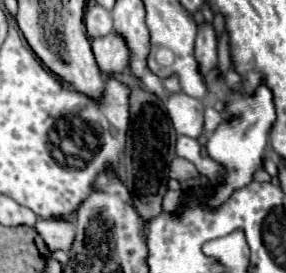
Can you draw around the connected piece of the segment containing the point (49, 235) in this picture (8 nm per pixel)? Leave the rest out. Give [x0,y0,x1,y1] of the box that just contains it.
[35,219,75,251]

